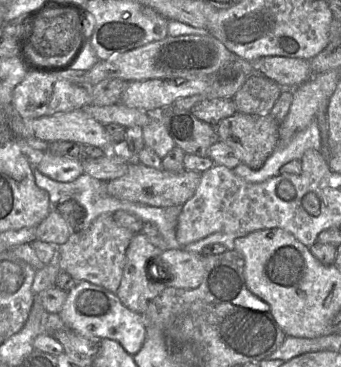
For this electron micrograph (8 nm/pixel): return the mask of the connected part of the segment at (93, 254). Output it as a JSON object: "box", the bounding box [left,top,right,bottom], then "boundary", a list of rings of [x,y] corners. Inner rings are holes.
{"box":[30,213,134,293],"boundary":[[[104,213],[87,228],[73,232],[61,246],[57,247],[38,239],[30,245],[45,265],[57,257],[61,272],[66,272],[77,282],[87,281],[116,293],[123,277],[126,252],[134,235],[130,230],[118,224],[113,214]]]}

